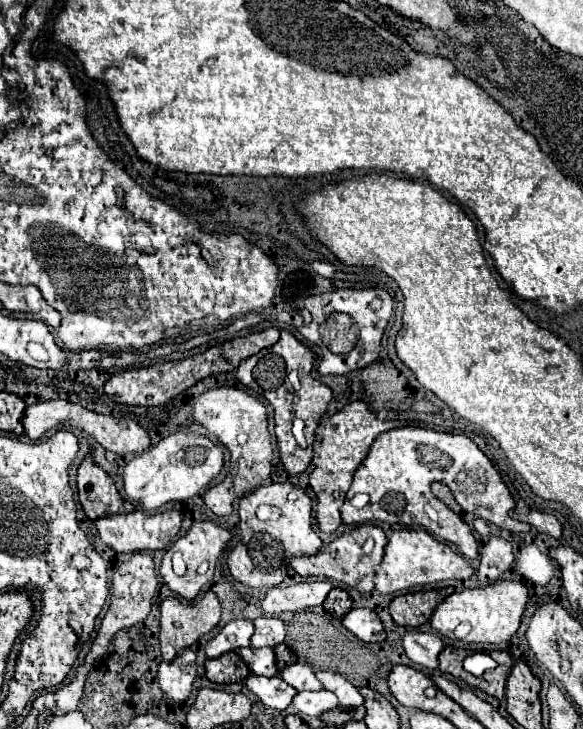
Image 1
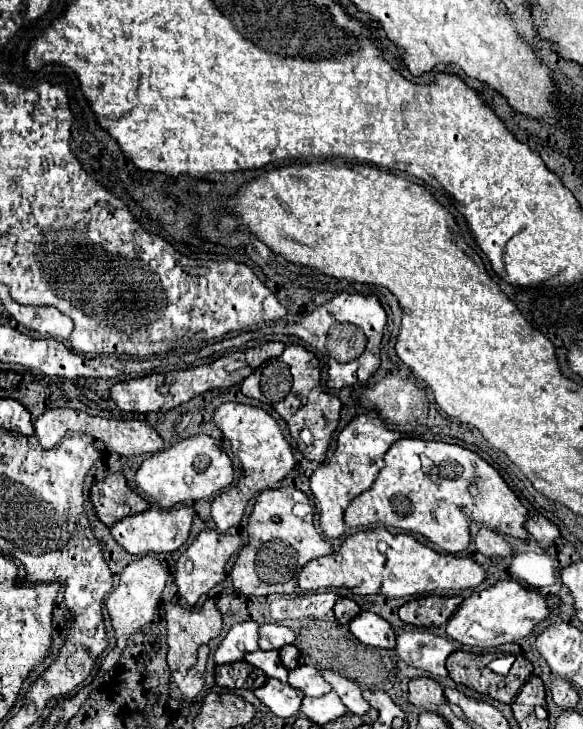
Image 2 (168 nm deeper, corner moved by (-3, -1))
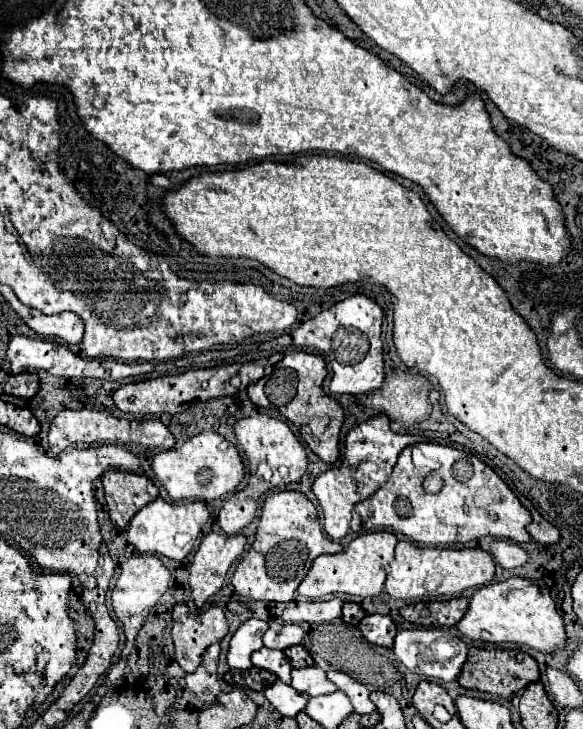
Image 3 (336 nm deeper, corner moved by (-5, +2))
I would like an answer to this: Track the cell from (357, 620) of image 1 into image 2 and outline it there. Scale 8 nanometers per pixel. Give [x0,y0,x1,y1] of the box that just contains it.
[351,612,395,648]

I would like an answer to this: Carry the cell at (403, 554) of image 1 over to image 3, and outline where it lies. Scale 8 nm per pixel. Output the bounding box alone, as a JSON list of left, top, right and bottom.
[385,541,495,599]

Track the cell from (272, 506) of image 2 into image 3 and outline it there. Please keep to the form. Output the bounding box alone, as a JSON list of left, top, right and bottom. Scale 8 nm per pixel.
[231,491,343,601]

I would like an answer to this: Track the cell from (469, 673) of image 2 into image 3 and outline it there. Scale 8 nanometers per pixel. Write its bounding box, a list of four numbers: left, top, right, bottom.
[459,647,539,699]

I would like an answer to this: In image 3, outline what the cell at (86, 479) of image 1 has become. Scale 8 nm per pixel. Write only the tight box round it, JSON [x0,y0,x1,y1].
[101,469,157,529]

